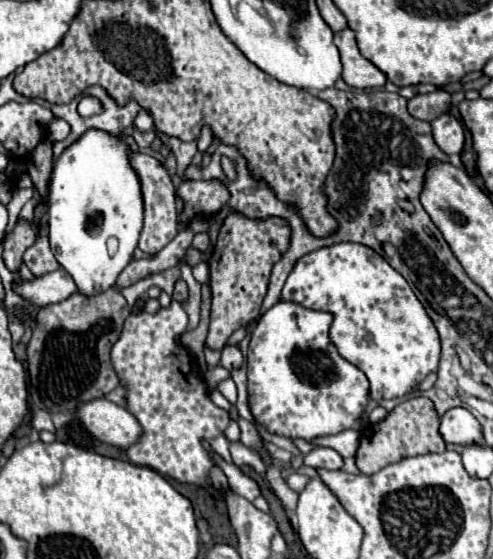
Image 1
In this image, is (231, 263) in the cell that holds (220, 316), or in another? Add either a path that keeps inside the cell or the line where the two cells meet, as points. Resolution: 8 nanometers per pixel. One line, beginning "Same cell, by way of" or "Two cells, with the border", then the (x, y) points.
Same cell, by way of (226, 290)

